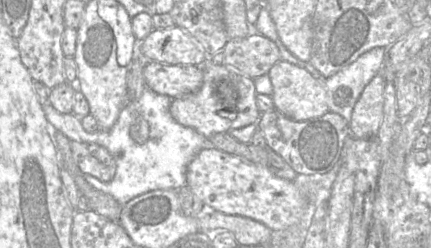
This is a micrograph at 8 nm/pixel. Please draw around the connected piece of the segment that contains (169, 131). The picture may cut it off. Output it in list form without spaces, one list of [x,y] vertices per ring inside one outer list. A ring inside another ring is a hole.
[[[146,88],[136,102],[123,108],[113,127],[89,133],[84,130],[81,118],[73,113],[58,112],[49,103],[43,104],[43,111],[53,132],[60,132],[71,141],[96,143],[105,147],[116,161],[116,173],[112,181],[102,182],[92,175],[84,174],[86,181],[95,189],[112,196],[121,206],[142,194],[155,190],[175,190],[186,185],[188,165],[204,148],[214,148],[210,140],[195,129],[185,127],[174,120],[170,113],[172,98]],[[137,115],[142,115],[149,124],[149,138],[144,144],[137,144],[130,135],[130,128]]]

